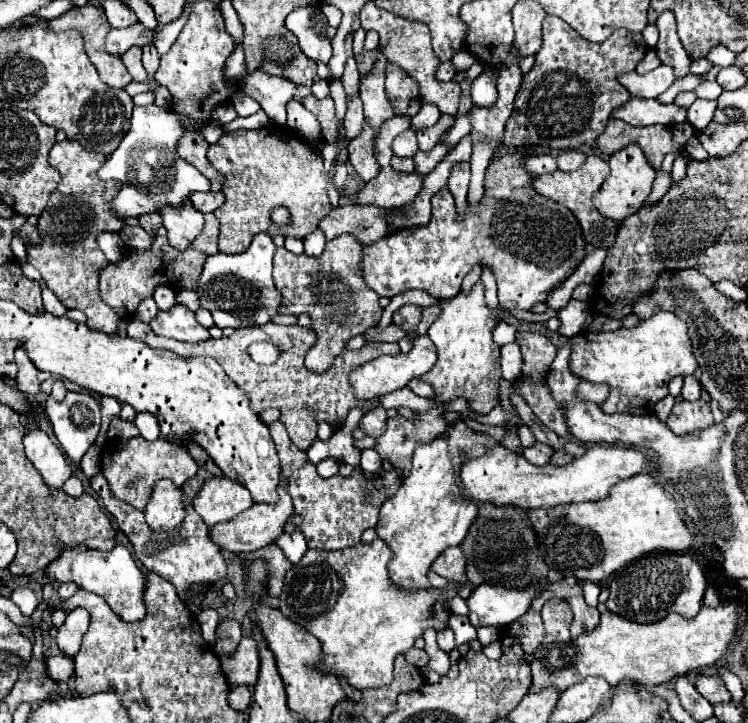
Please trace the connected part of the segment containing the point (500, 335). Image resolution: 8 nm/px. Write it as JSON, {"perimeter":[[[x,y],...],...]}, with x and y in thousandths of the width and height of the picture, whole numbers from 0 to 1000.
{"perimeter":[[[667,445],[664,451],[662,451],[662,456],[659,456],[659,473],[670,481],[670,479],[675,479],[675,476],[680,476],[680,473],[686,473],[689,470],[689,451],[683,451],[683,448],[678,448],[678,445]]]}

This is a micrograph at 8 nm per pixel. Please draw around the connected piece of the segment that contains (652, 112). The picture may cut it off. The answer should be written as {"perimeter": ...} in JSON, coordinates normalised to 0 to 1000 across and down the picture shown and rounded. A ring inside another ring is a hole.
{"perimeter":[[[841,136],[841,141],[828,147],[817,158],[817,163],[830,163],[844,174],[870,174],[870,172],[900,174],[918,166],[918,149],[908,149],[902,144],[884,144],[878,138]]]}

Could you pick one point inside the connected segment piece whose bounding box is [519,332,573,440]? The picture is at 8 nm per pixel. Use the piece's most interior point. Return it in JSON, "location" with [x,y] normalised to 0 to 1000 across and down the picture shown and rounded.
{"location":[719,487]}

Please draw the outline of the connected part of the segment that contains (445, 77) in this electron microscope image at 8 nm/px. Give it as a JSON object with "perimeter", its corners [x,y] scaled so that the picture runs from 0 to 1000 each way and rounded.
{"perimeter":[[[590,86],[587,94],[584,94],[584,100],[582,100],[582,108],[584,108],[587,113],[600,113],[600,111],[606,111],[608,105],[611,105],[611,94],[606,91],[606,86]]]}

